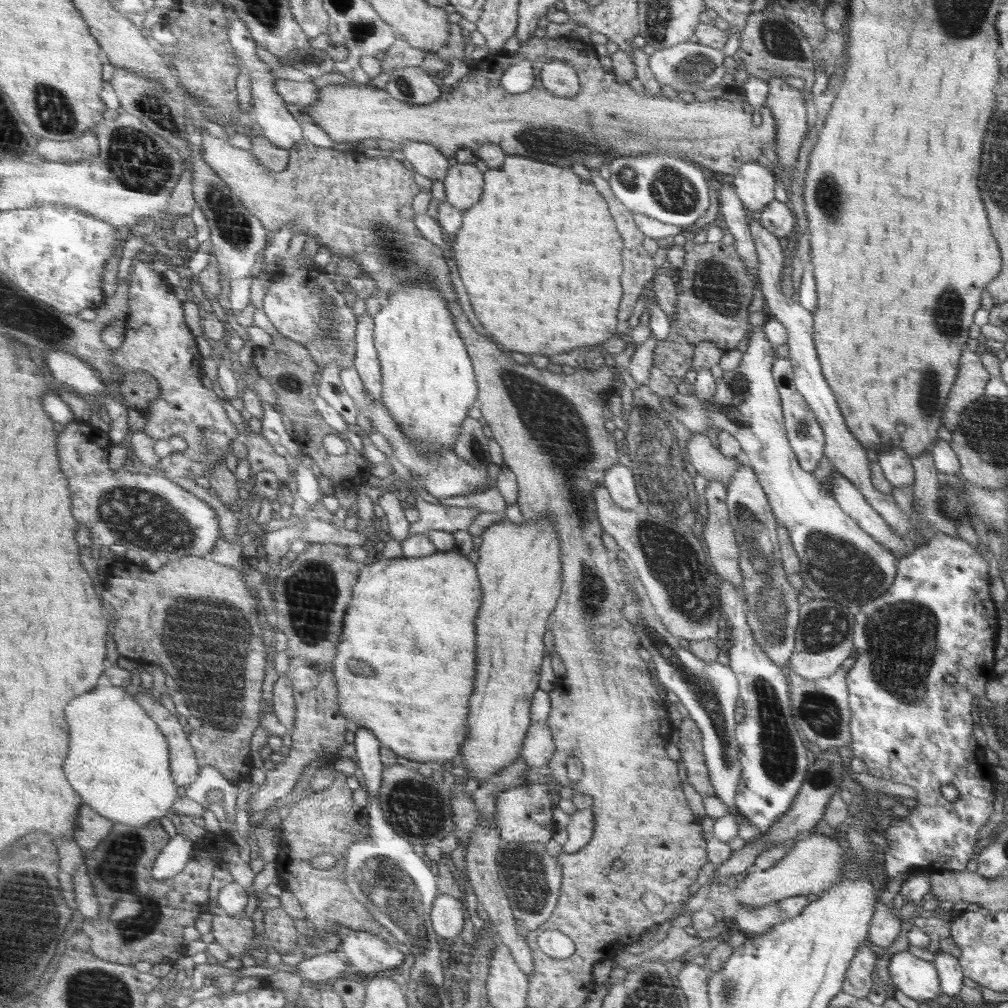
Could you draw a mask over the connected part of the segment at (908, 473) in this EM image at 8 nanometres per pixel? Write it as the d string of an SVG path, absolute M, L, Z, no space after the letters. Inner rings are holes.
M902 447L884 450L879 454L878 462L884 478L893 488L904 488L915 481L915 471L911 466L911 457Z

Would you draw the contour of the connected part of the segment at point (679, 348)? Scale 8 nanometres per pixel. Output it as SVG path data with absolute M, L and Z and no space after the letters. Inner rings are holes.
M686 238L685 261L680 269L676 271L675 285L677 288L675 317L671 321L671 331L668 336L656 343L653 357L656 368L660 368L666 376L681 377L690 374L692 358L696 344L702 341L714 342L715 345L726 353L736 348L736 344L746 334L746 322L748 322L748 304L752 302L752 278L746 274L744 259L736 251L734 245L726 245L722 241L703 244L694 242L693 238Z

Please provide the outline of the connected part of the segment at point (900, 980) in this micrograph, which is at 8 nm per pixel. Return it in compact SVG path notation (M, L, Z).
M910 952L894 954L888 964L888 974L896 989L918 1002L935 1000L942 995L937 968Z

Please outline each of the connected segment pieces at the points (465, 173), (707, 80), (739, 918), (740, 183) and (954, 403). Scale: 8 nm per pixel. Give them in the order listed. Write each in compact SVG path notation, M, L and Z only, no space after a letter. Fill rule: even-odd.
M458 163L450 166L443 178L448 204L462 212L481 201L485 178L474 163Z
M694 39L657 50L648 58L648 63L648 69L661 85L672 86L678 92L710 90L722 80L724 75L733 70L734 65L726 59L721 49L700 44Z
M780 901L756 910L739 908L735 911L738 931L743 932L747 938L755 934L764 934L786 920L781 913Z
M757 161L747 162L731 177L737 197L753 214L764 210L774 197L777 176L774 168L766 168Z
M967 350L962 353L961 372L954 382L954 394L950 394L950 410L946 410L946 429L953 431L958 428L960 414L985 394L991 377L976 352Z

